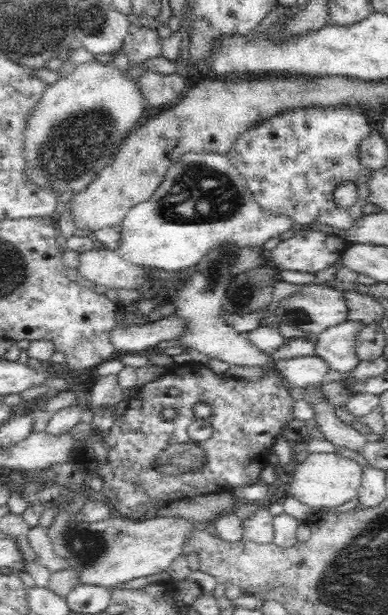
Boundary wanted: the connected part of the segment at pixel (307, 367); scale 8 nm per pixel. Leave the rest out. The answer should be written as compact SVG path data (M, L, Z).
M316 354L276 360L273 366L280 377L286 378L288 386L298 388L321 384L331 373L326 362Z

